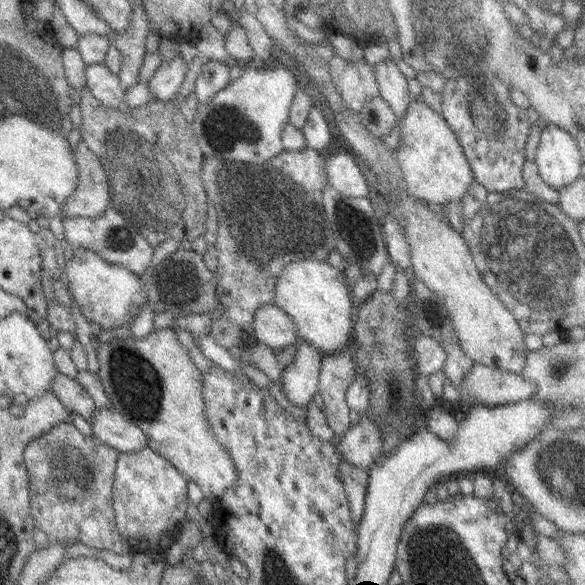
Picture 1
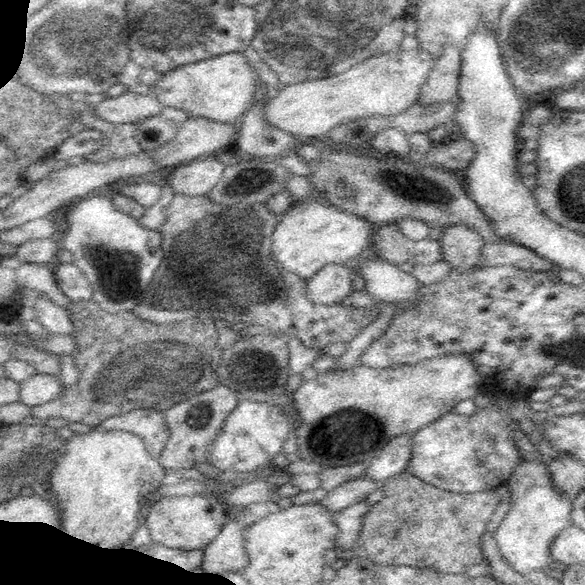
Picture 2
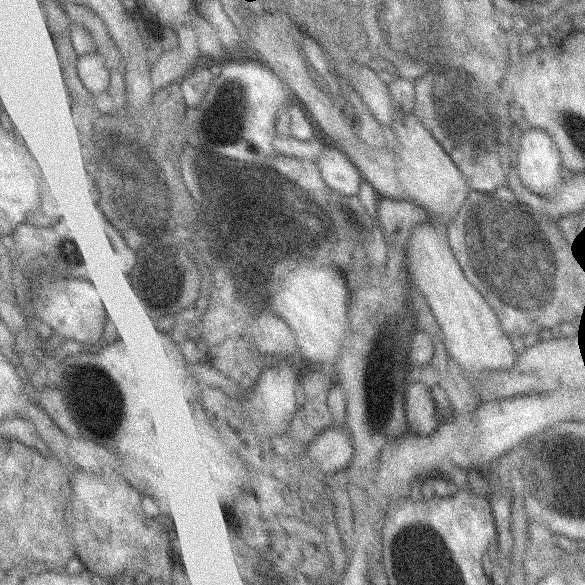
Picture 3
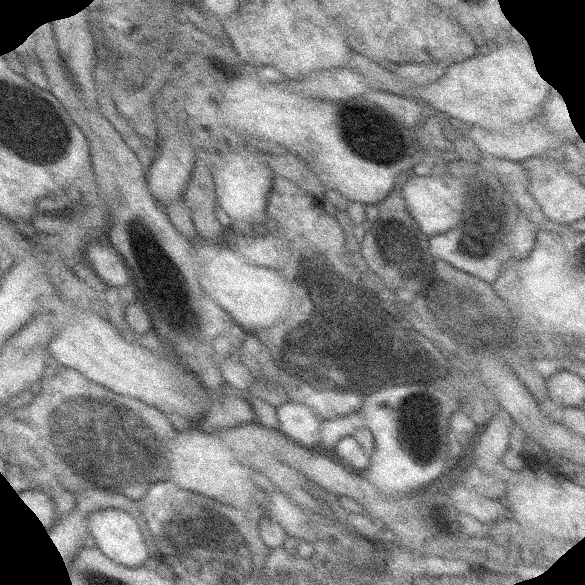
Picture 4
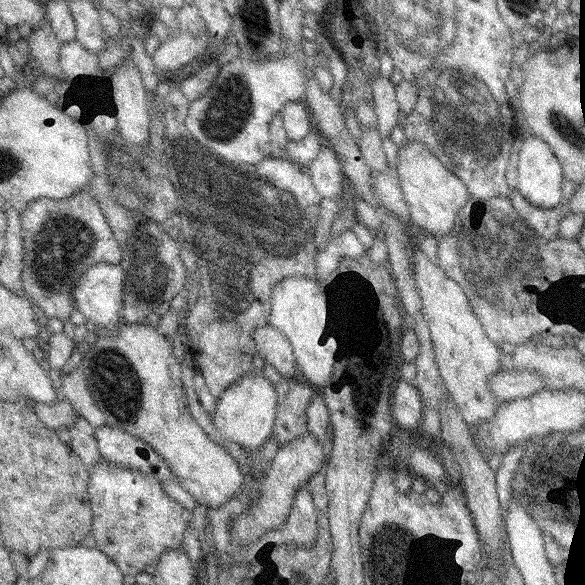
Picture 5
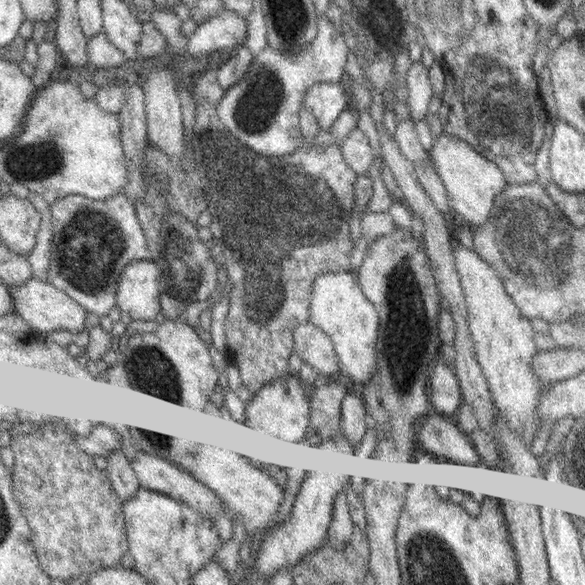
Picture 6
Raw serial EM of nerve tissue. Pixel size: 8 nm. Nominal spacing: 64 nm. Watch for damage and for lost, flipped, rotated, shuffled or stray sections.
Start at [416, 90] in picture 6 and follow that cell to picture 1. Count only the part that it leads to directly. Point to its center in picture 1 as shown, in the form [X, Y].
[393, 87]

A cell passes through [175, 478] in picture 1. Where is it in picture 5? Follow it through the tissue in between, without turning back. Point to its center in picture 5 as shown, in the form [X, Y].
[134, 522]

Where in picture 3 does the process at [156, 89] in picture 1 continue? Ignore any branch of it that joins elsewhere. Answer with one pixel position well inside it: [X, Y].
[170, 65]

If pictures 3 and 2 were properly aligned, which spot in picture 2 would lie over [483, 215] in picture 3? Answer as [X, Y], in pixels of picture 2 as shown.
[278, 39]

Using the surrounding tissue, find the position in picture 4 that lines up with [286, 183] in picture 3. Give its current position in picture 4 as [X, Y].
[342, 386]

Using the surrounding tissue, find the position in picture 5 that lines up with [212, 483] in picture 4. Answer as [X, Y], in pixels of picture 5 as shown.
[430, 168]

